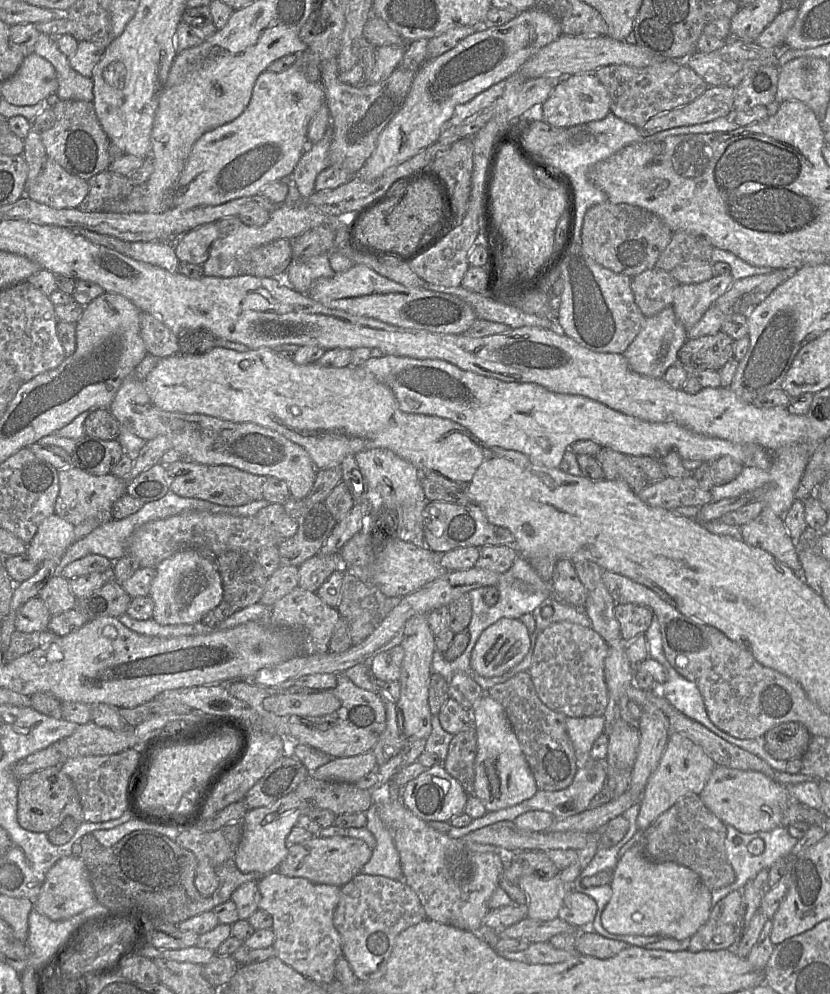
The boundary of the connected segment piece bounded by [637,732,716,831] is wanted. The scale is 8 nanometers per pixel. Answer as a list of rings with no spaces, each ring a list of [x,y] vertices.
[[[671,732],[665,750],[655,772],[640,798],[637,817],[638,830],[645,831],[661,814],[687,795],[699,795],[716,764],[704,750],[685,736]]]

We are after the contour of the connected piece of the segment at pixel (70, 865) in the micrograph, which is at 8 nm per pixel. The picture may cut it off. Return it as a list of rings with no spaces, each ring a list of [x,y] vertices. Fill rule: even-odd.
[[[71,855],[58,860],[46,873],[33,908],[50,920],[64,920],[92,907],[97,899],[90,882],[89,872],[79,856]]]

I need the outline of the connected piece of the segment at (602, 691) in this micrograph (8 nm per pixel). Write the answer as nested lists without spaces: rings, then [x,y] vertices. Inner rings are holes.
[[[562,621],[545,628],[536,639],[529,674],[540,700],[567,717],[603,716],[608,705],[604,661],[609,646],[592,628]]]

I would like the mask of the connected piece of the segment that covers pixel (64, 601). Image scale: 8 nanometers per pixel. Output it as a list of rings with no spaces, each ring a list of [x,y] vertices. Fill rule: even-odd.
[[[61,575],[53,576],[40,590],[38,597],[54,616],[75,607],[76,597],[72,594],[69,580]]]

